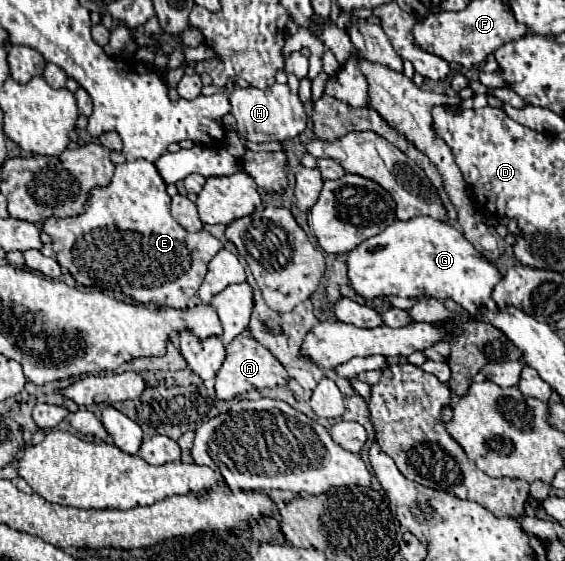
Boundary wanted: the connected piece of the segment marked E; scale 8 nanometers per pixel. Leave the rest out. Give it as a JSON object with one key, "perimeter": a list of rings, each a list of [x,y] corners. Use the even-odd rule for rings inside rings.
{"perimeter":[[[127,161],[117,165],[111,185],[95,189],[91,201],[83,215],[73,219],[55,219],[43,223],[43,231],[53,237],[53,249],[61,267],[67,267],[79,285],[89,285],[97,289],[119,291],[129,295],[137,303],[145,305],[169,305],[175,309],[189,307],[197,299],[197,291],[207,275],[209,261],[223,249],[223,243],[215,239],[205,229],[197,233],[185,231],[169,213],[171,197],[167,195],[166,183],[157,173],[155,165],[149,161]]]}

